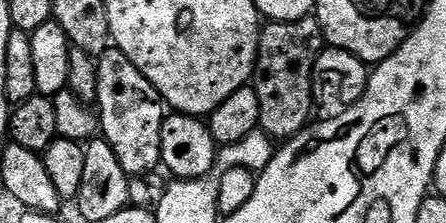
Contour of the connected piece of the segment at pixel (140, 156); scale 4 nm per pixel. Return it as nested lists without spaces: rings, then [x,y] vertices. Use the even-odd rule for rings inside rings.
[[[114,45],[109,46],[99,58],[96,59],[96,68],[98,69],[98,89],[94,100],[98,108],[98,131],[102,138],[114,149],[114,157],[118,157],[118,162],[122,164],[122,169],[130,177],[148,177],[155,167],[161,166],[162,157],[162,125],[166,118],[166,104],[164,99],[154,89],[154,85]]]

